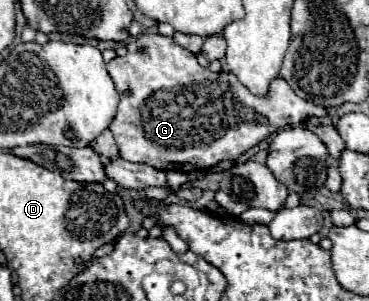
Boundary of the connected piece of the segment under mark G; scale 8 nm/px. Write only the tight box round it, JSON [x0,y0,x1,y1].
[107,34,327,170]

